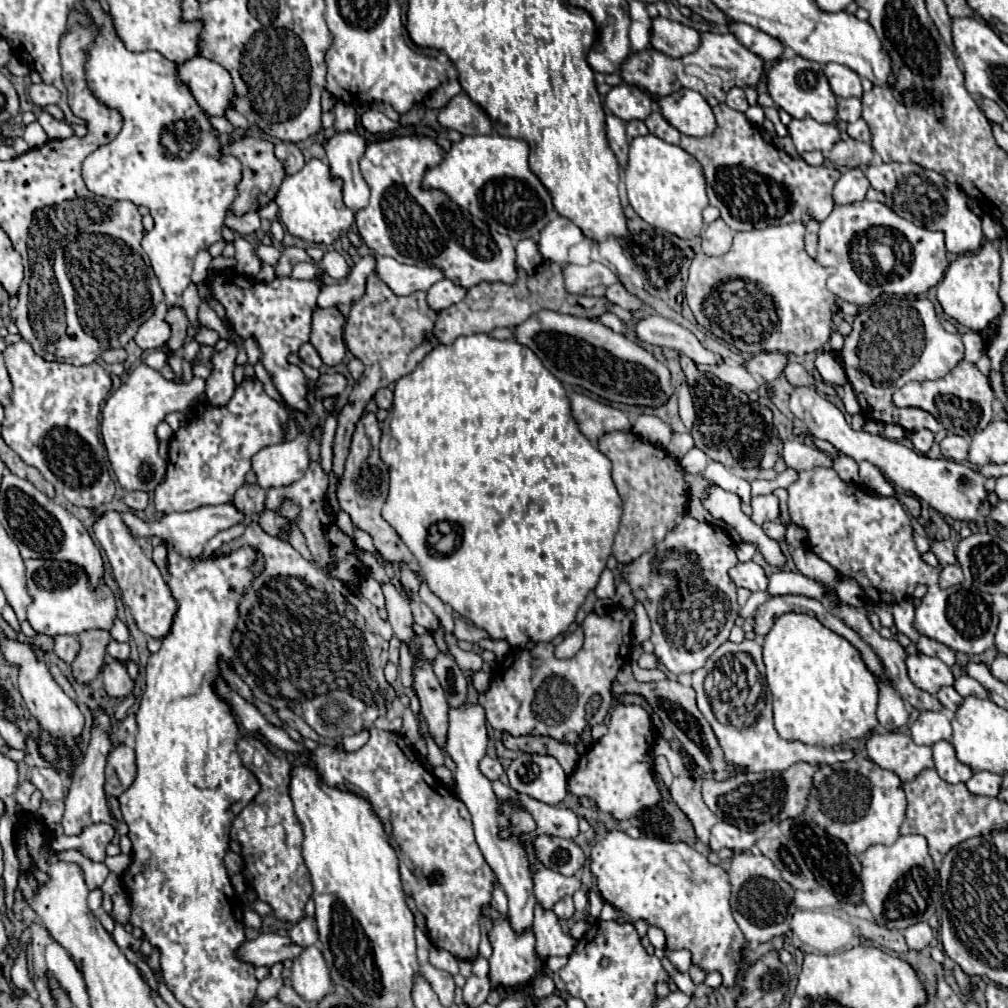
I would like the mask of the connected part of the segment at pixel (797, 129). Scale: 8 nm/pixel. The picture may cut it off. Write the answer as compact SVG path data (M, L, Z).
M810 117L806 119L792 119L788 125L788 133L794 139L796 149L802 151L822 151L828 155L832 145L840 139L840 129L832 123L818 123Z

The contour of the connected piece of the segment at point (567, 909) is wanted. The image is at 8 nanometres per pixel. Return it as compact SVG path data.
M564 897L562 901L558 901L558 903L554 903L554 909L552 909L560 919L568 919L568 917L572 917L572 913L574 913L574 903L572 903L572 897Z

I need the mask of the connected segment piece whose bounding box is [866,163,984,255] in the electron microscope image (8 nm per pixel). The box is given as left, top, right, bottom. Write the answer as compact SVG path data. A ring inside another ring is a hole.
M882 163L870 165L866 169L866 177L870 185L882 193L886 193L886 205L892 207L900 217L910 219L916 225L924 225L926 229L938 231L942 229L946 235L946 249L950 253L966 253L974 251L982 245L982 227L980 217L974 215L966 205L966 193L958 185L950 185L942 175L934 171L926 171L916 163Z

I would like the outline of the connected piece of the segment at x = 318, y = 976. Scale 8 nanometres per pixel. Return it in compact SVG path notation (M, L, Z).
M306 947L306 951L298 959L294 959L290 981L294 991L304 1001L314 1003L320 1001L332 989L324 957L316 947Z

